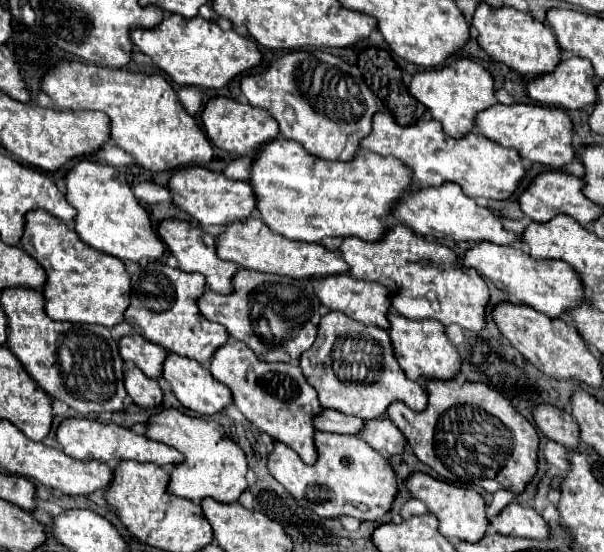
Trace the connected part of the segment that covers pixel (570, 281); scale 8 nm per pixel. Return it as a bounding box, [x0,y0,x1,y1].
[459,241,585,317]

